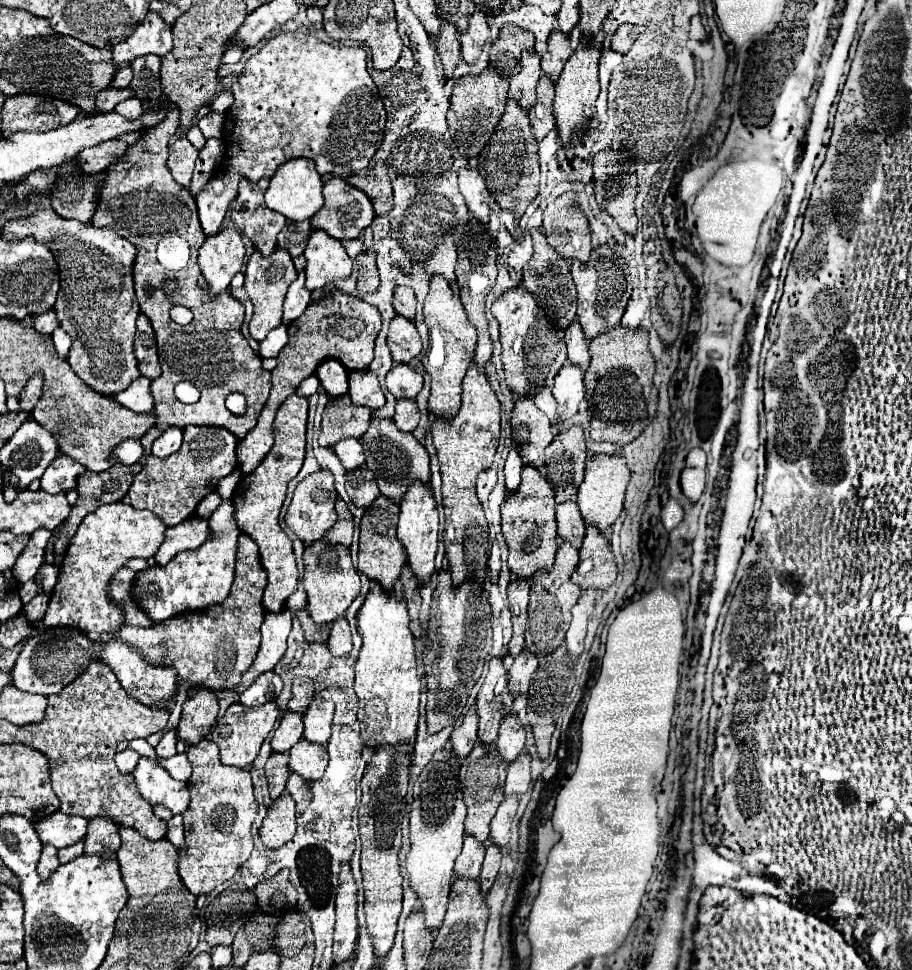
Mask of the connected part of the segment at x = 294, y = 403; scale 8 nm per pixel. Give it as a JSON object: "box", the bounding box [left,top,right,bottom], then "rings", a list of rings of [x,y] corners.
{"box":[234,394,308,612],"rings":[[[292,394],[278,410],[274,420],[276,442],[272,450],[266,454],[262,464],[254,470],[254,474],[242,478],[236,486],[234,502],[236,502],[236,522],[244,534],[248,534],[260,546],[260,560],[268,574],[268,586],[264,590],[262,606],[270,612],[280,612],[286,600],[298,588],[298,568],[292,552],[292,540],[282,532],[278,524],[278,514],[282,502],[286,498],[288,482],[300,472],[304,462],[304,446],[306,446],[306,418],[308,418],[308,398]]]}

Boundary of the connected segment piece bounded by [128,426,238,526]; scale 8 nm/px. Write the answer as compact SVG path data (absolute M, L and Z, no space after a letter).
M186 426L182 448L168 456L156 458L148 456L148 464L136 474L130 486L130 500L134 508L148 508L166 524L174 526L184 522L196 510L198 502L216 490L218 482L238 468L236 462L236 444L238 438L226 428L212 426Z

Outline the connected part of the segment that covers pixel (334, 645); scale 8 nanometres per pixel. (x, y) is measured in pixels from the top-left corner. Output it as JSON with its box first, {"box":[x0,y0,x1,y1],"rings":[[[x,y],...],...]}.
{"box":[328,616,352,656],"rings":[[[340,616],[332,622],[328,648],[334,656],[346,656],[352,650],[352,636],[350,636],[350,626],[346,616]]]}

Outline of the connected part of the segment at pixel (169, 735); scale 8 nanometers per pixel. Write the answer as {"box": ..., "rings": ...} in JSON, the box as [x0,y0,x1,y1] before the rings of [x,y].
{"box":[156,730,176,758],"rings":[[[170,730],[164,734],[160,744],[156,746],[156,756],[158,758],[172,758],[176,754],[176,732]]]}

